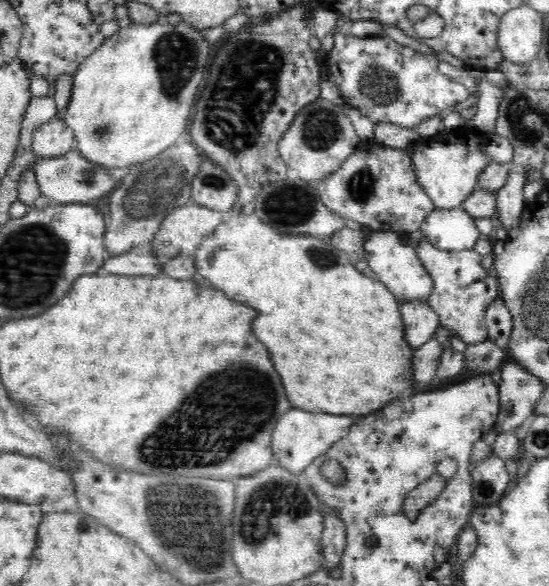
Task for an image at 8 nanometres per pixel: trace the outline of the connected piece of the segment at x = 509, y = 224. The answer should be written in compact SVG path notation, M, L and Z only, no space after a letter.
M514 167L508 173L504 185L494 194L496 196L496 204L498 217L502 225L508 232L516 228L521 221L523 209L525 208L525 174L522 169Z

